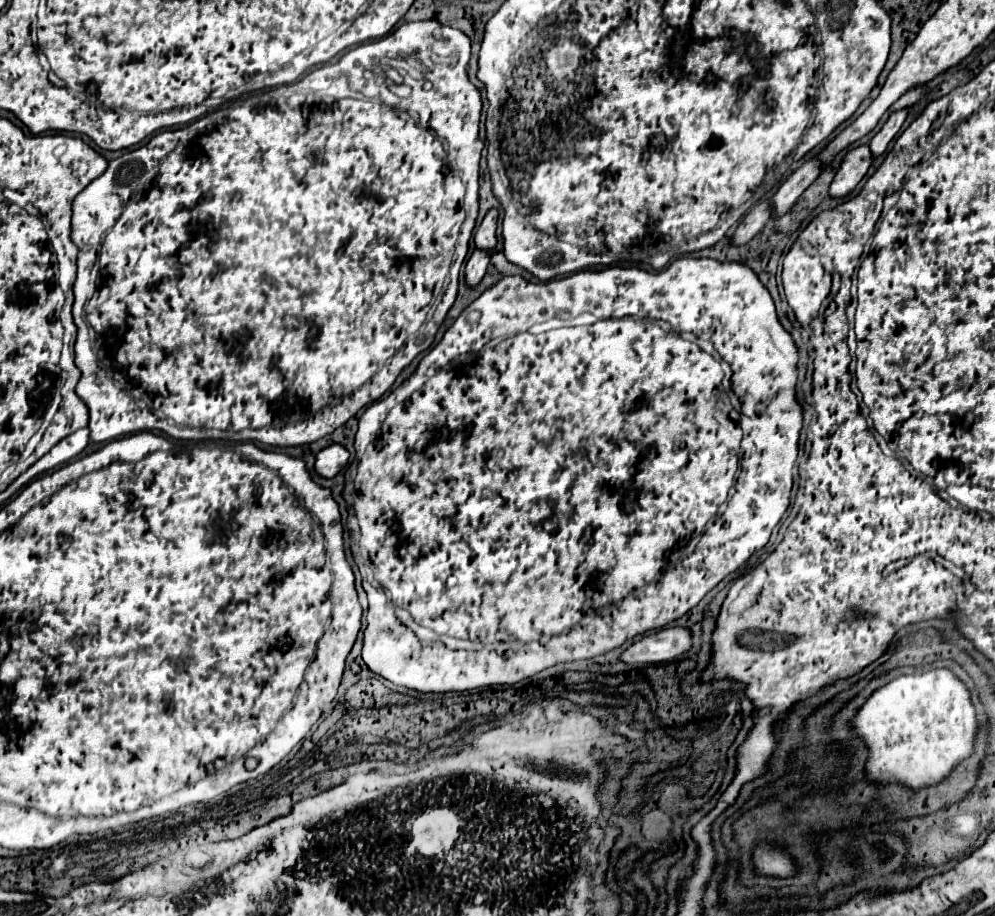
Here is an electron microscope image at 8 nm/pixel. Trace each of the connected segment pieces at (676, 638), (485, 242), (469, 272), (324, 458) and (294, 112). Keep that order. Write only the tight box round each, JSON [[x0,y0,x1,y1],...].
[[624,628,692,665],[474,208,498,252],[466,250,490,286],[314,444,350,478],[72,20,484,446]]

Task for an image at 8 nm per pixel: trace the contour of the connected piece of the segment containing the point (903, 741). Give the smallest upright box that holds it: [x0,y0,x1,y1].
[852,670,976,788]

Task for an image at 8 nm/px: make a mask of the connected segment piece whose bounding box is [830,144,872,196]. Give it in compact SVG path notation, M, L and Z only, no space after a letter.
M866 144L850 150L836 172L834 182L830 184L830 196L846 196L848 192L852 192L856 184L862 180L862 176L868 172L870 164L872 152Z

